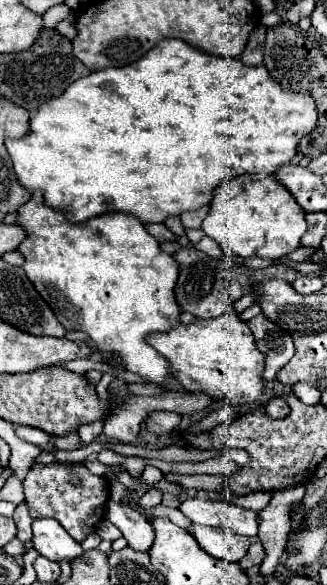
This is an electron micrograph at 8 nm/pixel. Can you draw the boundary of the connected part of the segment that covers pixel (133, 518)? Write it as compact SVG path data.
M108 502L108 514L106 518L120 528L122 536L128 540L128 546L134 550L148 550L154 542L154 528L150 520L134 510L126 502Z

